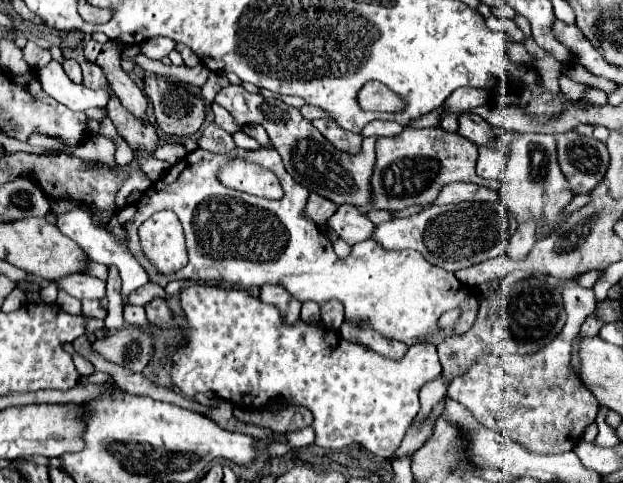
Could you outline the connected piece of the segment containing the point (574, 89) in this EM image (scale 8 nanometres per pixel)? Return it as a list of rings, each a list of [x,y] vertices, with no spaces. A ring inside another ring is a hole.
[[[563,73],[559,77],[559,85],[561,85],[561,91],[567,97],[573,97],[573,99],[583,99],[585,91],[591,87],[591,85],[585,85],[585,83],[577,83],[577,81],[573,81],[571,77],[567,77]]]

